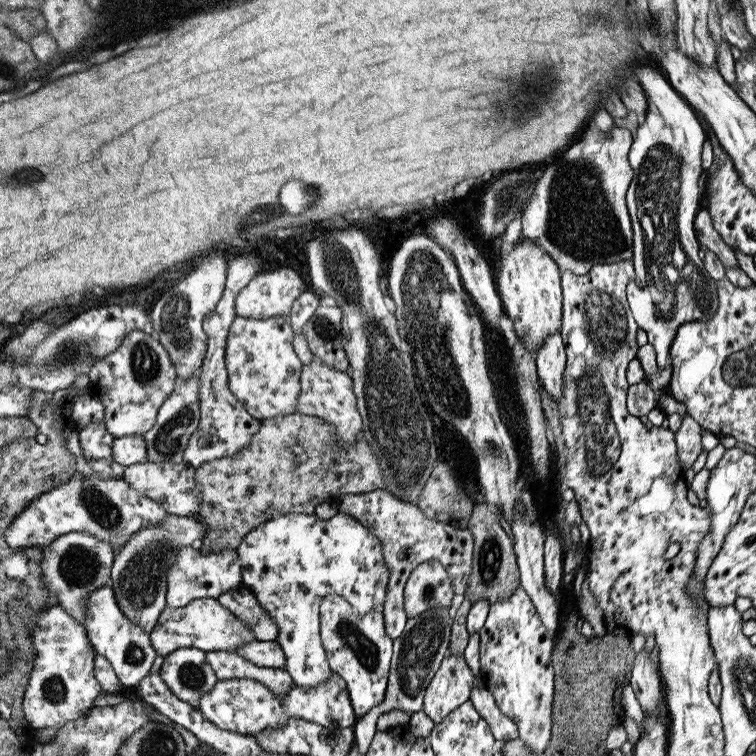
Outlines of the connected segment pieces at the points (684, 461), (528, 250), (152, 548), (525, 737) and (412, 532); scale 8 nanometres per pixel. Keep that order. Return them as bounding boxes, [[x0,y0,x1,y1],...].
[[675,412,703,470],[495,240,563,354],[111,514,205,632],[477,588,553,754],[339,488,473,638]]

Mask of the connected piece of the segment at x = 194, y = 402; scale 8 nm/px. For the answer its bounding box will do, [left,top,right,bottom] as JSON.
[143,368,201,462]

